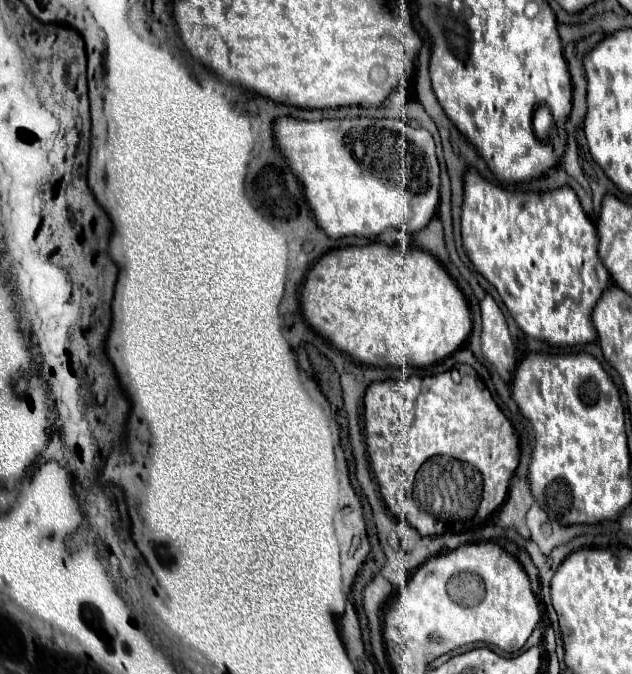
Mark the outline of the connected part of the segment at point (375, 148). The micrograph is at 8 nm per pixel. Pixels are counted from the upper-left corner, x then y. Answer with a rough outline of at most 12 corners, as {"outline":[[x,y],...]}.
{"outline":[[276,120],[330,238],[438,210],[434,140],[402,120]]}

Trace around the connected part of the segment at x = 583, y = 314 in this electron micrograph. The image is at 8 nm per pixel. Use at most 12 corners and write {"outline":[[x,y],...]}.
{"outline":[[464,178],[462,240],[526,336],[596,340],[612,278],[570,186]]}

